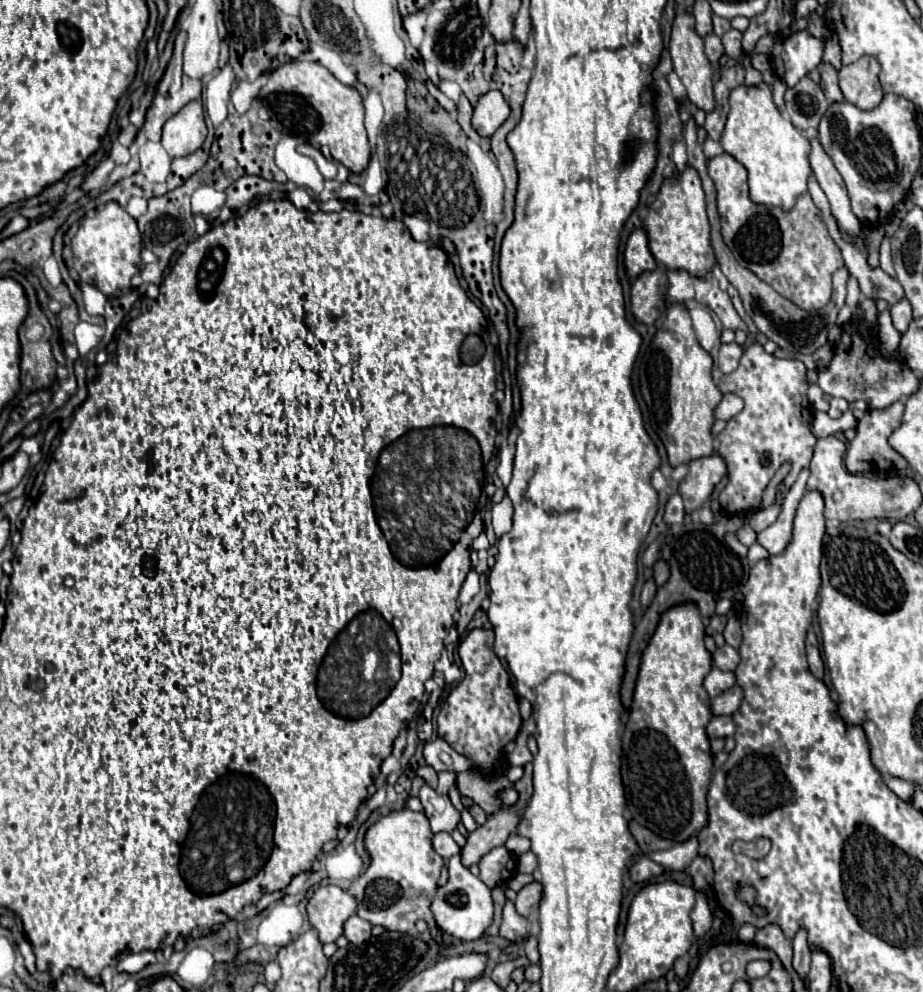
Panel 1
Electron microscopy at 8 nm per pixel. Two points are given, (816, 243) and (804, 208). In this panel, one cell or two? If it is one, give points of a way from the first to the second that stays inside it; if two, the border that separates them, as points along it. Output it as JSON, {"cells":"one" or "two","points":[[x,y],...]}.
{"cells":"one","points":[[807,226]]}

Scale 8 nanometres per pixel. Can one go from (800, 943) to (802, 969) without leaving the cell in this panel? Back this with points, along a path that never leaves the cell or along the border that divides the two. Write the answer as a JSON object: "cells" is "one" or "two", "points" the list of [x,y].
{"cells":"one","points":[[805,958]]}

